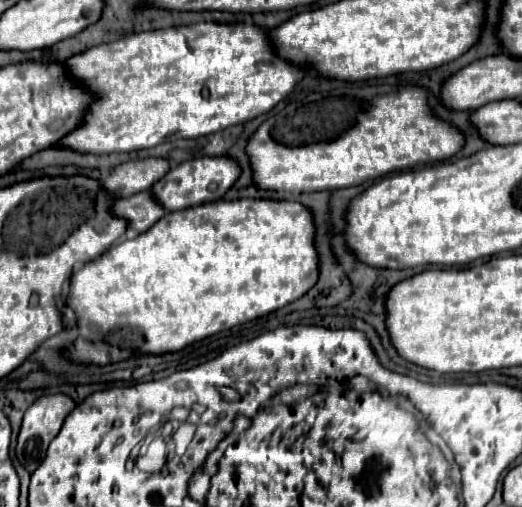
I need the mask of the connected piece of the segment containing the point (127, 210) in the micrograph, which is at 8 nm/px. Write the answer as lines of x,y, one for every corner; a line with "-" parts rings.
145,190
131,198
115,200
115,216
127,216
127,228
141,234
163,216
163,208
151,198
151,190

